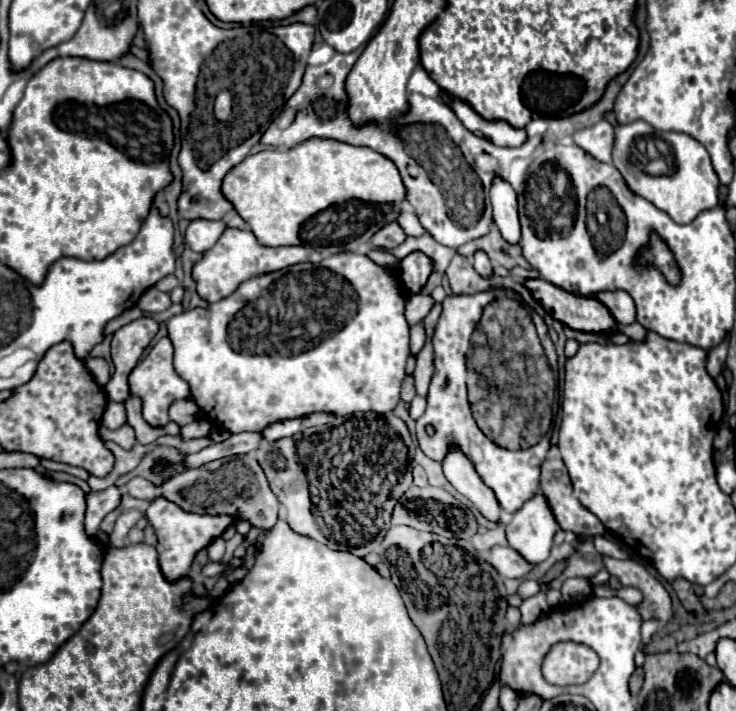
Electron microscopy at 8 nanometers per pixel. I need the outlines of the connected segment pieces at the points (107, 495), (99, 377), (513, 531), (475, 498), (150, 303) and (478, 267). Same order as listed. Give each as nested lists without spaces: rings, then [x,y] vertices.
[[[109,487],[109,489],[103,489],[103,491],[89,491],[85,495],[85,503],[87,503],[85,533],[91,539],[97,535],[103,517],[119,505],[119,499],[121,499],[121,495],[119,495],[117,487]]]
[[[89,359],[89,361],[85,361],[85,369],[93,375],[93,379],[95,379],[95,383],[99,387],[103,387],[109,381],[109,367],[107,367],[107,363],[103,359]]]
[[[539,493],[529,499],[505,527],[509,545],[531,565],[537,565],[549,557],[553,535],[559,529],[547,499]]]
[[[449,447],[441,465],[447,481],[461,495],[465,495],[483,513],[485,519],[499,521],[501,507],[495,499],[495,493],[481,481],[473,463],[465,457],[465,453],[459,447]]]
[[[149,287],[141,299],[137,301],[137,307],[141,311],[147,311],[147,313],[157,313],[157,311],[165,311],[167,307],[171,307],[171,299],[167,293],[155,289],[155,287]]]
[[[477,249],[475,255],[473,255],[473,259],[475,259],[475,261],[473,261],[475,271],[477,271],[479,275],[483,275],[483,277],[489,277],[489,275],[491,275],[491,263],[489,263],[487,253],[481,251],[481,249]]]

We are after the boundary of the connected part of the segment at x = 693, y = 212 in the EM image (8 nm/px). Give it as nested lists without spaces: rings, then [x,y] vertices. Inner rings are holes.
[[[633,121],[627,125],[619,125],[615,123],[615,143],[613,143],[613,165],[621,171],[625,183],[629,185],[629,189],[633,193],[637,193],[639,197],[651,201],[655,207],[659,207],[661,211],[665,211],[675,223],[685,225],[691,223],[701,211],[705,209],[713,209],[715,205],[719,205],[719,179],[717,173],[713,171],[709,153],[705,151],[705,147],[695,141],[689,135],[683,133],[667,133],[667,131],[657,131],[651,125],[647,125],[645,121]],[[659,135],[661,139],[665,139],[671,145],[673,151],[673,171],[669,175],[645,175],[639,167],[633,167],[629,161],[631,155],[631,147],[635,137]]]

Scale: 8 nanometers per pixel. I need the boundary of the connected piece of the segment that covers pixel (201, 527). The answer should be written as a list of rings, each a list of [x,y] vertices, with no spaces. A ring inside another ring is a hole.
[[[153,499],[151,505],[147,507],[147,521],[153,527],[159,545],[163,547],[159,555],[159,567],[161,573],[169,583],[175,583],[183,577],[191,577],[191,563],[195,555],[207,547],[213,539],[221,537],[223,531],[235,521],[235,515],[197,515],[197,513],[187,513],[169,499]]]

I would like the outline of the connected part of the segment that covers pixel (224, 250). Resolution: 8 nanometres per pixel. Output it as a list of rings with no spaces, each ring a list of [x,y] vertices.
[[[225,229],[221,239],[215,243],[215,247],[205,251],[205,255],[193,265],[191,277],[197,283],[199,297],[205,299],[207,303],[217,303],[217,301],[229,297],[239,287],[239,283],[243,283],[251,277],[273,273],[283,267],[305,263],[305,261],[319,263],[321,257],[311,247],[303,247],[303,245],[299,245],[299,247],[263,247],[257,243],[255,235],[249,229]]]

